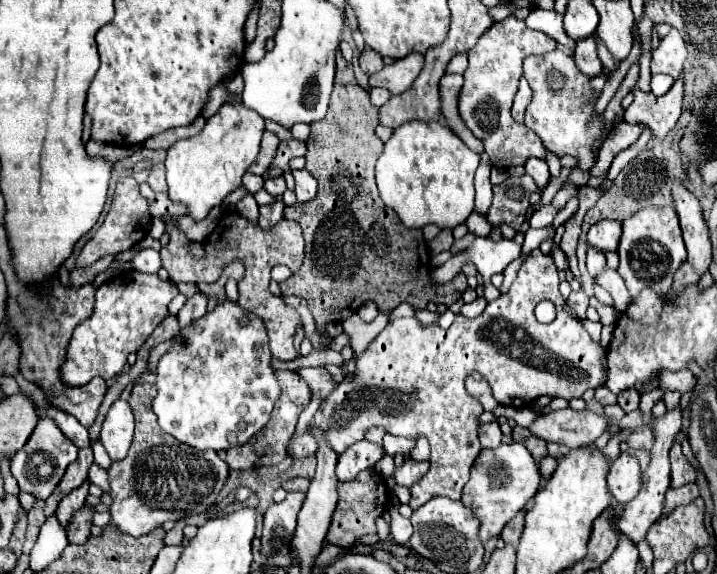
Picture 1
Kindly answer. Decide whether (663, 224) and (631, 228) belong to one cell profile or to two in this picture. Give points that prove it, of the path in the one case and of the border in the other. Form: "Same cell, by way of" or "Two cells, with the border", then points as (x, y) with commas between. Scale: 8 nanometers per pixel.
Same cell, by way of (647, 222)

